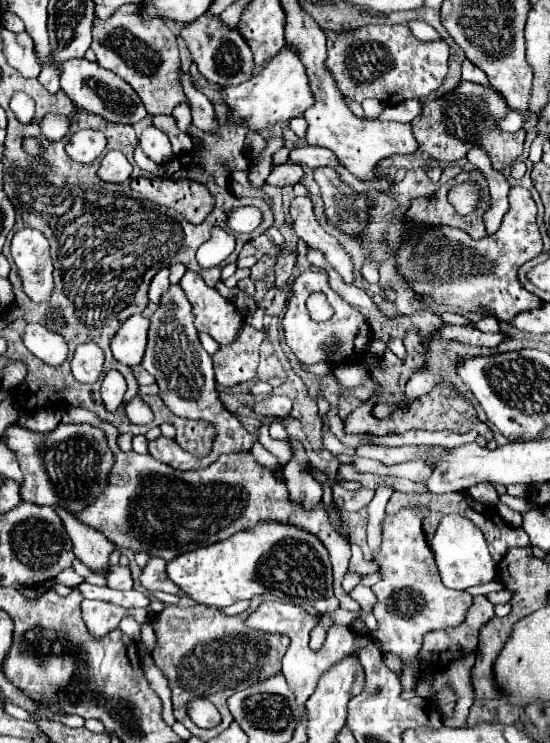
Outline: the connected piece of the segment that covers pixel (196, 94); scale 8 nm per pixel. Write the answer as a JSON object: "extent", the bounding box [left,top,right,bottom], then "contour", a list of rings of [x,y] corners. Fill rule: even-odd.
{"extent":[182,73,218,133],"contour":[[[182,73],[182,87],[184,93],[190,101],[192,107],[192,123],[204,131],[204,133],[218,133],[218,121],[216,121],[216,113],[214,113],[214,105],[206,99],[204,93],[200,93],[194,85],[192,85],[192,77]]]}

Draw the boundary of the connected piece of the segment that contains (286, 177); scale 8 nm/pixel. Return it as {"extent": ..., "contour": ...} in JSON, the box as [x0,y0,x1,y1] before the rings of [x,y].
{"extent":[266,163,304,187],"contour":[[[284,163],[278,165],[266,179],[266,183],[276,185],[276,187],[284,187],[284,185],[296,185],[300,179],[304,177],[304,171],[300,165],[294,163]]]}

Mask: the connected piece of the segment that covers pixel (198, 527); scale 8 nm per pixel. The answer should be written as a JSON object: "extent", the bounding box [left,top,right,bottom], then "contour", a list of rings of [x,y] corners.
{"extent":[62,407,360,611],"contour":[[[66,407],[62,409],[62,423],[86,423],[106,431],[104,435],[108,447],[114,453],[114,465],[110,469],[106,489],[96,497],[92,505],[88,505],[80,513],[80,521],[102,529],[102,533],[114,539],[114,543],[118,543],[120,547],[132,551],[146,551],[152,557],[172,561],[182,553],[212,545],[216,541],[224,541],[238,531],[252,529],[260,521],[278,521],[294,525],[316,535],[322,545],[326,545],[334,569],[334,595],[338,597],[340,607],[348,611],[360,609],[360,605],[342,589],[346,561],[350,561],[350,543],[334,531],[324,511],[324,505],[320,503],[312,511],[298,509],[298,505],[288,499],[286,485],[280,483],[268,469],[260,467],[254,461],[252,453],[220,455],[206,469],[176,471],[152,459],[150,455],[138,455],[134,451],[122,453],[118,447],[114,447],[118,439],[116,427],[94,417],[90,411]]]}

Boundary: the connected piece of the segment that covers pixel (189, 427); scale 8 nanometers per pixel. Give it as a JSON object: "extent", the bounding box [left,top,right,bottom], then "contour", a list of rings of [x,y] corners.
{"extent":[152,409,214,457],"contour":[[[158,409],[156,419],[152,425],[158,425],[162,421],[170,421],[176,427],[176,441],[182,447],[186,445],[186,451],[196,455],[196,457],[206,457],[210,453],[210,445],[214,441],[214,429],[206,425],[206,421],[186,421],[182,417],[174,417],[168,413],[168,409]]]}

